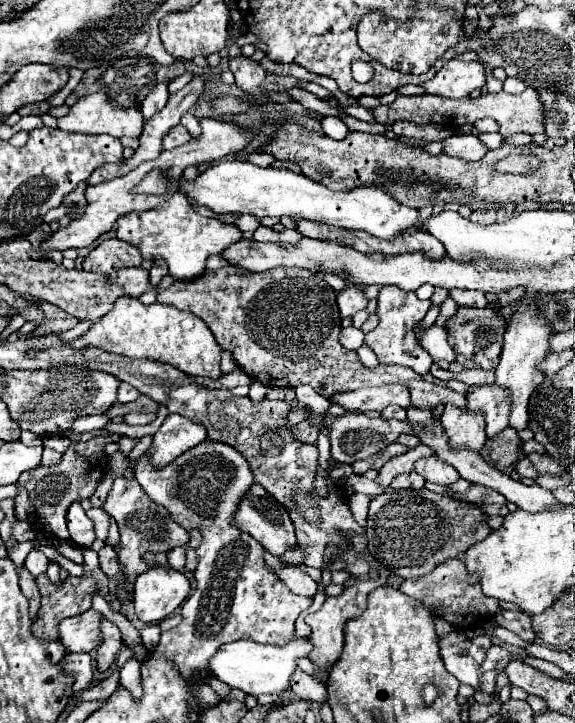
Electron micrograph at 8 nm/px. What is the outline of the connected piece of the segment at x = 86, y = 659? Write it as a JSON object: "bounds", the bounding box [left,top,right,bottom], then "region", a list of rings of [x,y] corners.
{"bounds":[62,652,92,694],"region":[[[84,652],[68,654],[66,660],[62,662],[62,668],[76,676],[74,686],[68,690],[70,694],[84,690],[92,682],[92,658],[90,658],[90,654],[84,654]]]}

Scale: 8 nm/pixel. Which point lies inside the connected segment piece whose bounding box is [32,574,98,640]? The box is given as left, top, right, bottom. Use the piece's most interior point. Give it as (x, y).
(72, 596)

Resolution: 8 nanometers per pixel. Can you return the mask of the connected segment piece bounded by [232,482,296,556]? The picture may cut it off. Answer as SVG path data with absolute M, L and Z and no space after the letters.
M254 482L254 484L250 486L250 490L242 496L242 500L240 500L240 504L238 504L236 512L234 512L232 524L234 524L238 530L250 534L254 540L258 540L258 542L260 542L270 554L274 554L274 556L282 556L282 552L294 548L294 544L296 544L294 526L292 526L292 520L290 520L286 508L284 508L274 496L270 496L260 484L256 484L256 482Z

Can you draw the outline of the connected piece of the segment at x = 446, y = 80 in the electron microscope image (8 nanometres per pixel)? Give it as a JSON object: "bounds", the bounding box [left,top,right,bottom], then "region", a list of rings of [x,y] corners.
{"bounds":[422,58,486,98],"region":[[[460,58],[448,60],[442,70],[422,88],[428,94],[438,94],[444,98],[464,98],[472,90],[482,88],[486,84],[486,74],[480,62],[466,62]]]}

